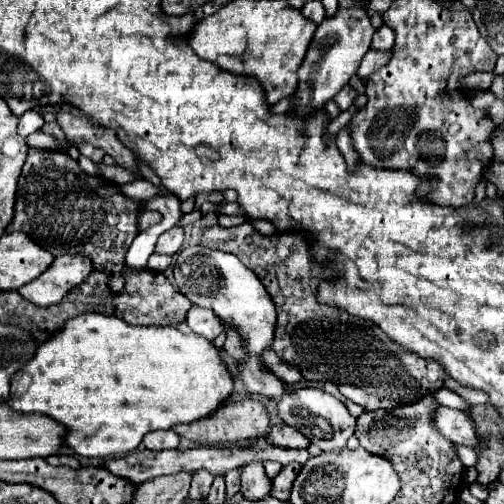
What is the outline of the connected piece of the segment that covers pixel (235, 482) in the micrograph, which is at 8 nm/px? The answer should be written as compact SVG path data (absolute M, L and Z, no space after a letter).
M232 470L230 474L226 474L226 494L228 494L228 498L232 498L238 490L240 490L240 470Z

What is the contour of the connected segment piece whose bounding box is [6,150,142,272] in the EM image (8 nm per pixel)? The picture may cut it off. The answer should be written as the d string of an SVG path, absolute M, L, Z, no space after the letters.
M30 150L18 180L14 220L6 232L26 232L54 256L84 254L96 258L100 252L100 226L110 226L110 272L120 272L120 262L124 266L126 250L140 232L140 212L142 202L124 196L118 184L86 174L64 150Z

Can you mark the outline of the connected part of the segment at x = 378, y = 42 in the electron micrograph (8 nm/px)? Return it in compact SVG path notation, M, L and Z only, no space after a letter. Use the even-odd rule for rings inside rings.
M388 26L378 28L372 40L372 50L390 50L392 44L394 44L394 32Z

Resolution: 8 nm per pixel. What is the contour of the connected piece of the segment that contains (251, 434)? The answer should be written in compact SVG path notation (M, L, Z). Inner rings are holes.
M240 400L240 402L228 402L226 406L222 406L222 410L218 410L214 416L210 418L202 418L202 422L194 422L192 426L176 426L174 432L182 438L200 442L204 446L226 446L238 440L246 440L246 438L260 438L266 436L270 430L270 418L266 408L258 402L258 400Z

